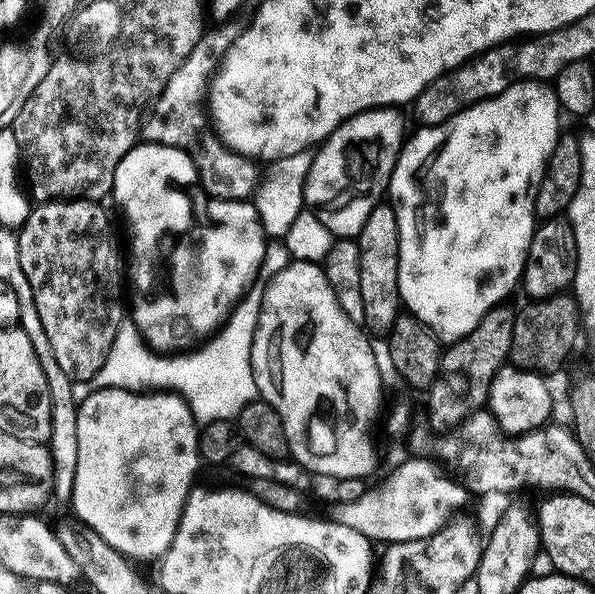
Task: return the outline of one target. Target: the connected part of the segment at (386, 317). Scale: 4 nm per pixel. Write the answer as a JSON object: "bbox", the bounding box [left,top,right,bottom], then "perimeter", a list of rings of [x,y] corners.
{"bbox":[358,202,402,337],"perimeter":[[[380,202],[370,213],[370,217],[366,217],[358,236],[358,244],[361,273],[361,293],[358,302],[360,302],[360,311],[364,314],[362,323],[373,336],[384,337],[392,330],[394,321],[402,313],[398,289],[398,257],[400,256],[398,217],[391,202]]]}

